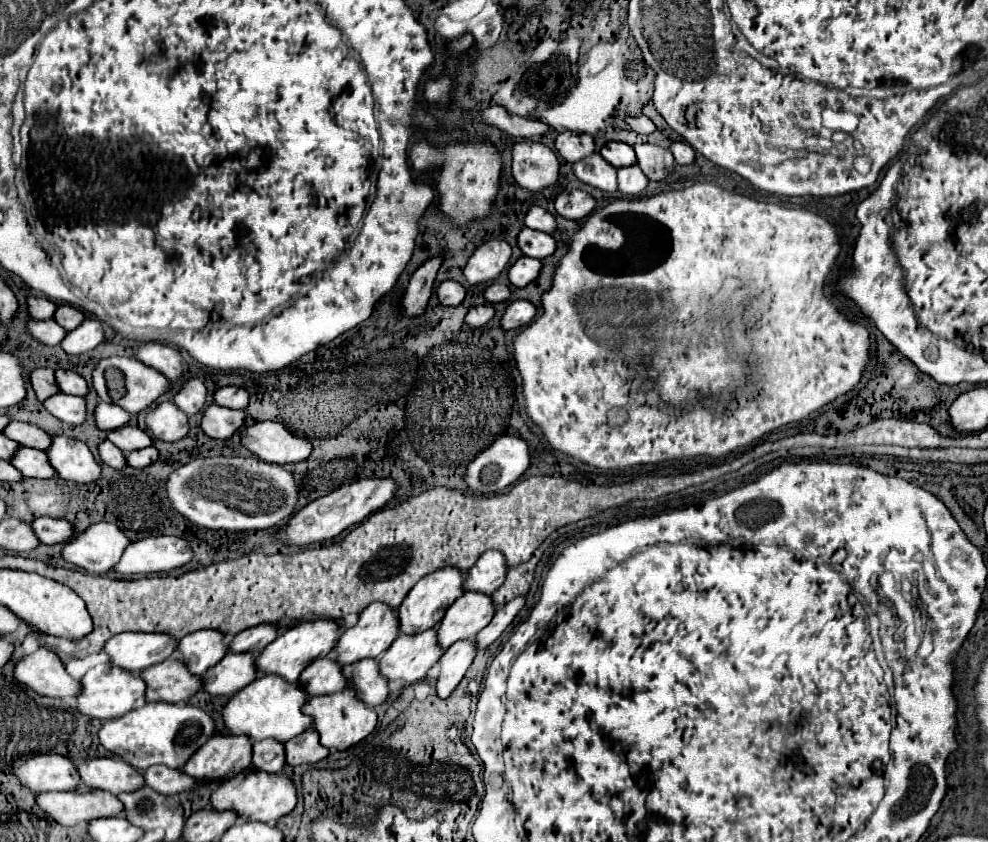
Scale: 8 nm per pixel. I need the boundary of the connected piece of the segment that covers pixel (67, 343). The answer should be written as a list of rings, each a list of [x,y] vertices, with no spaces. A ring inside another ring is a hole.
[[[85,319],[85,325],[67,333],[67,337],[61,341],[61,347],[65,349],[65,353],[83,355],[93,351],[103,341],[105,341],[105,333],[103,333],[103,327],[99,327],[99,321]]]

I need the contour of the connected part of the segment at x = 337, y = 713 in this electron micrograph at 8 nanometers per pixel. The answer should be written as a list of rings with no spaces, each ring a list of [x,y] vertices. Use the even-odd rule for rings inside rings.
[[[343,689],[339,693],[329,695],[315,695],[309,699],[309,705],[305,705],[305,713],[315,717],[313,727],[321,735],[321,745],[327,749],[339,749],[345,751],[351,745],[365,739],[377,725],[377,713],[373,707],[369,707],[361,697],[355,693],[355,689]]]

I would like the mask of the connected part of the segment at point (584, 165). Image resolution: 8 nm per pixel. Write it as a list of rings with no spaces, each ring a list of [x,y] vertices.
[[[595,153],[595,157],[585,157],[573,163],[573,171],[587,185],[593,185],[607,193],[617,191],[617,169],[609,165],[599,153]]]

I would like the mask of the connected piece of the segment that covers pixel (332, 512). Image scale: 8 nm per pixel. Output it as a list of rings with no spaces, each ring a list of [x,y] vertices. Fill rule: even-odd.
[[[371,477],[371,479],[357,479],[349,485],[343,485],[335,491],[331,491],[325,497],[315,499],[307,507],[303,507],[297,515],[293,515],[287,525],[283,525],[277,533],[277,539],[289,545],[309,545],[309,543],[319,543],[337,537],[351,525],[357,525],[365,521],[369,515],[375,511],[383,509],[399,491],[399,483],[393,481],[393,477]]]

